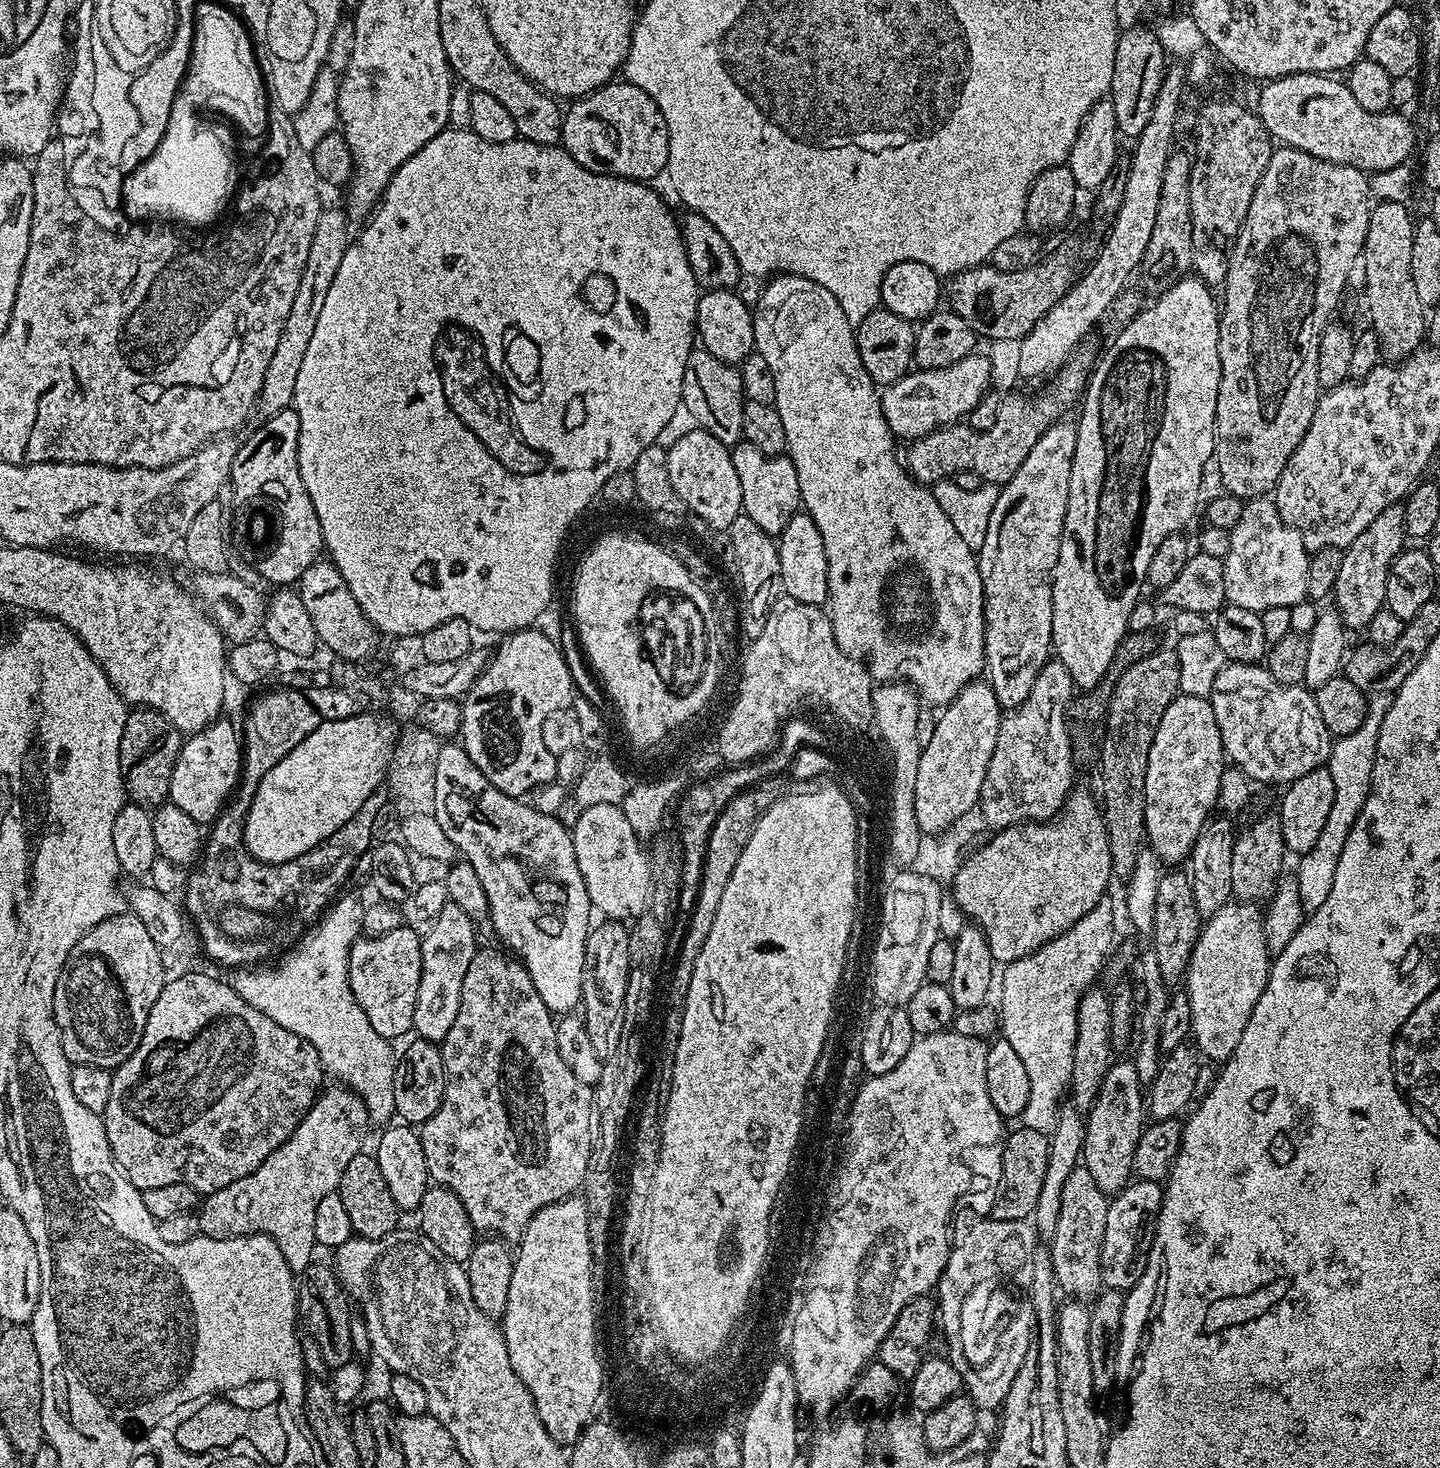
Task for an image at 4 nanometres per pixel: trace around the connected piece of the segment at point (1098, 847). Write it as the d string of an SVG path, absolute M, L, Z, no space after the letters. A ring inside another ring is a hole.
M1080 786L1073 787L1068 793L1068 801L1066 801L1059 812L1052 817L1051 820L1042 820L1039 822L1029 822L1026 824L1012 824L1009 828L1001 828L995 835L989 835L967 857L964 863L957 870L956 876L950 881L950 895L956 900L961 911L971 923L979 926L986 936L986 942L990 946L990 954L993 961L999 962L1001 965L1014 962L1018 958L1026 958L1032 953L1037 952L1047 940L1053 940L1058 934L1062 934L1070 926L1074 926L1074 922L1078 922L1078 918L1082 918L1090 910L1094 910L1094 906L1098 901L1105 899L1108 883L1113 883L1112 875L1112 859L1110 858L1110 838L1106 834L1106 822L1101 805L1098 803L1097 797L1092 796L1086 789Z

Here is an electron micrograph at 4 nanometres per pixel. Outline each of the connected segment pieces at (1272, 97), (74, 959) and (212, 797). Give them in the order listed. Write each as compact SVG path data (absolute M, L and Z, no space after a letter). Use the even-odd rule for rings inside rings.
M1299 72L1267 81L1261 88L1263 89L1258 98L1258 106L1256 105L1257 115L1267 126L1272 138L1287 147L1300 149L1324 161L1349 165L1372 174L1392 169L1410 158L1408 156L1414 148L1416 138L1411 122L1405 117L1407 115L1396 110L1374 112L1363 109L1355 101L1347 83L1337 77L1323 73Z
M121 914L111 916L98 926L94 926L70 950L58 982L54 986L54 1002L52 1016L60 1031L62 1050L69 1064L89 1064L103 1068L116 1069L138 1046L144 1033L146 1018L150 1018L150 1010L154 1002L158 1002L158 994L162 994L166 983L164 976L164 960L161 948L150 938L150 930L142 926L137 916Z
M224 719L213 720L201 732L189 735L181 743L178 762L170 778L168 795L171 803L176 804L178 810L186 810L186 814L202 826L211 825L216 819L240 779L242 740L238 728Z

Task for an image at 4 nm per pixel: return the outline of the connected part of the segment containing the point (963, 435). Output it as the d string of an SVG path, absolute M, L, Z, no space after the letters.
M1076 358L1069 359L1064 367L1041 387L1045 388L1037 396L1023 396L1020 392L1012 392L1008 397L1005 395L998 406L998 418L994 418L994 426L990 426L990 430L975 432L966 422L957 422L943 425L925 436L919 436L917 440L911 441L907 445L906 467L908 471L912 473L912 477L918 483L925 486L931 486L940 480L952 478L960 471L973 471L981 477L985 484L997 486L1008 484L1010 478L1014 478L1014 474L1022 466L1022 462L1026 462L1026 454L1030 454L1030 450L1034 450L1034 442L1038 442L1038 438L1044 436L1044 431L1067 413L1064 411L1075 400L1077 403L1083 397L1089 375L1089 369L1087 367L1084 369L1076 361Z

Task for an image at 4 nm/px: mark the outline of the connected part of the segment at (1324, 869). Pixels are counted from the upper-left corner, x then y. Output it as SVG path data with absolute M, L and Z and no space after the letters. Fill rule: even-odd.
M1376 694L1371 697L1364 721L1353 732L1345 736L1335 737L1332 749L1326 761L1330 770L1330 778L1334 778L1334 806L1330 806L1330 815L1326 818L1326 826L1322 826L1322 835L1308 852L1299 857L1300 864L1295 865L1298 876L1299 897L1305 913L1312 913L1326 902L1330 895L1330 886L1334 886L1334 873L1338 871L1338 858L1342 858L1342 846L1346 846L1346 838L1350 838L1350 830L1362 810L1372 788L1372 771L1378 750L1378 734L1382 726L1384 710L1390 703L1389 697Z

